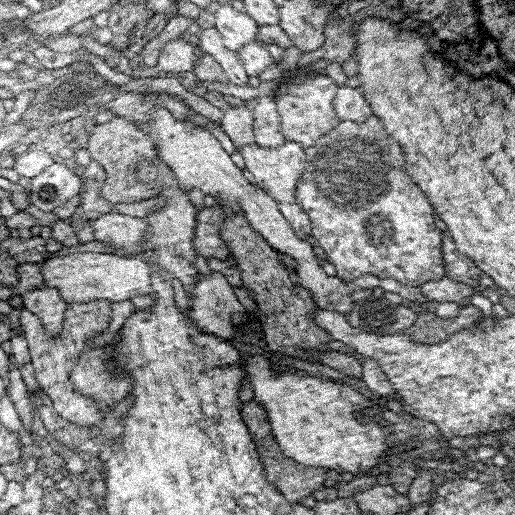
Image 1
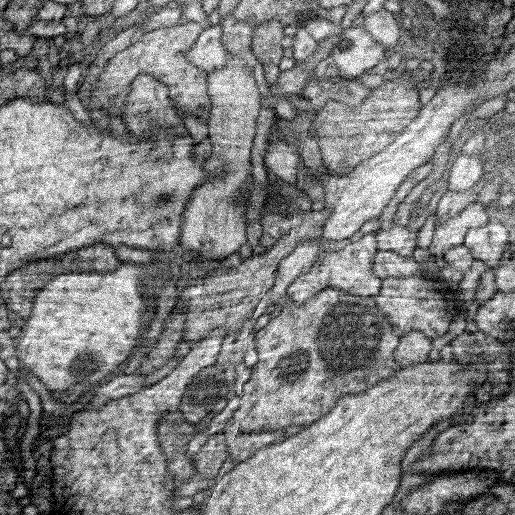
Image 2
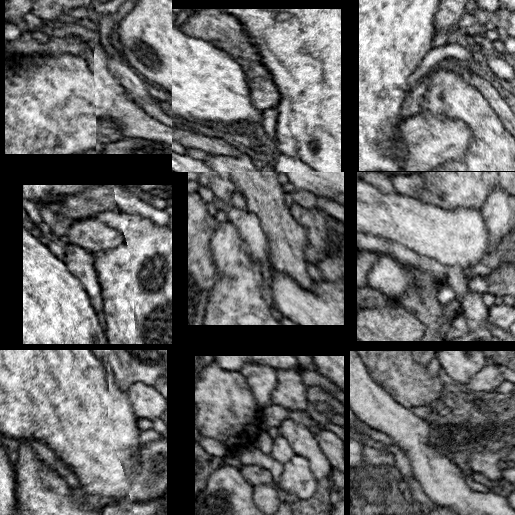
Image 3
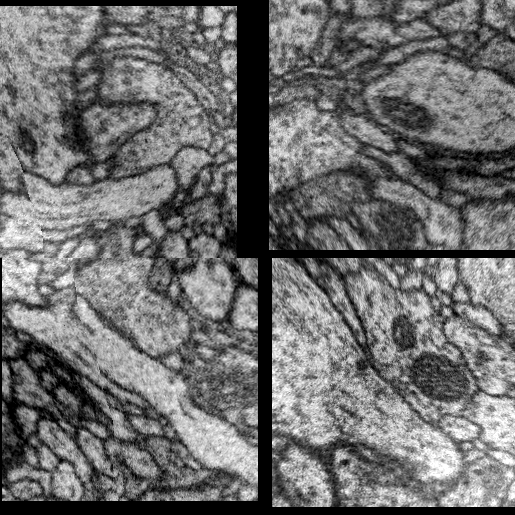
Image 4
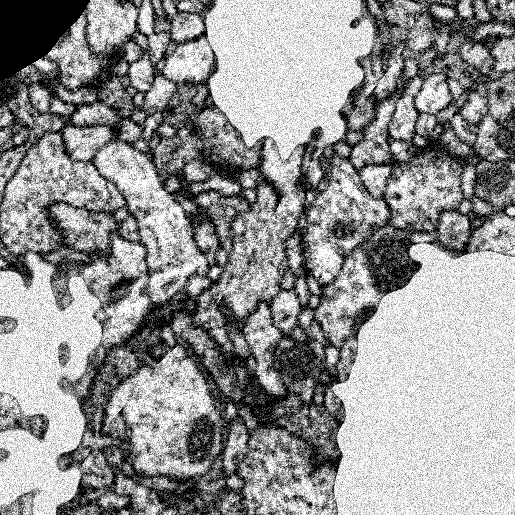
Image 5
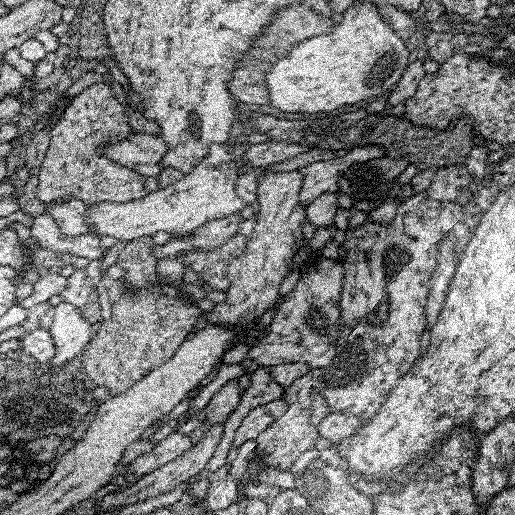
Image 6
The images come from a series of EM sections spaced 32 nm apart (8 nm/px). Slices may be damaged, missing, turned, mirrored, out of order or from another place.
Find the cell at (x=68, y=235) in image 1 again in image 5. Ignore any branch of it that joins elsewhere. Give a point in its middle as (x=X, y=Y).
(x=157, y=97)

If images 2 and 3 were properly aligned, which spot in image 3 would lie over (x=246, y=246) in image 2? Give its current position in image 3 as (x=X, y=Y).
(x=292, y=188)

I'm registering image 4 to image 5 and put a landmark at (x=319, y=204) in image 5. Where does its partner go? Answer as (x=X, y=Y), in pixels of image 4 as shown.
(x=514, y=354)

